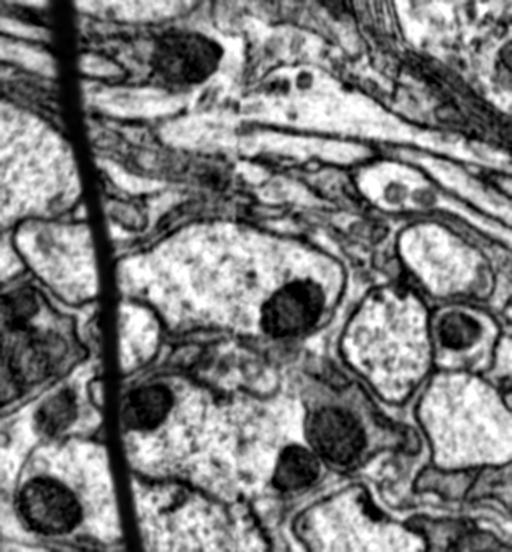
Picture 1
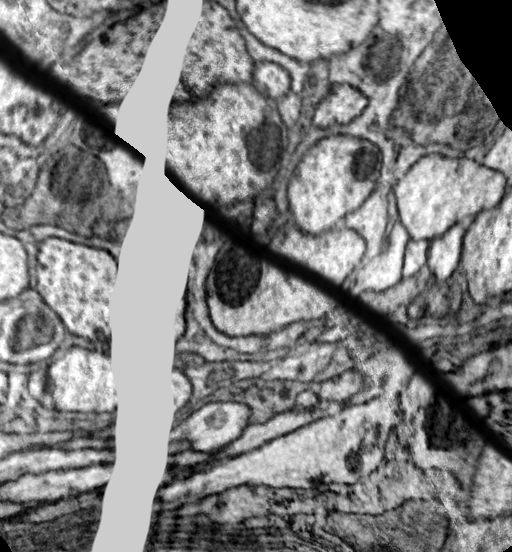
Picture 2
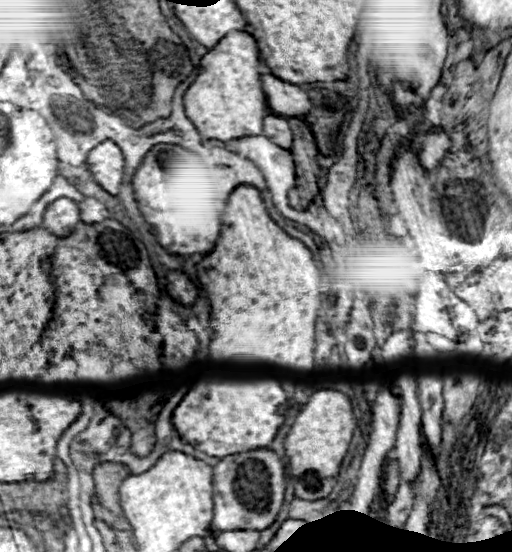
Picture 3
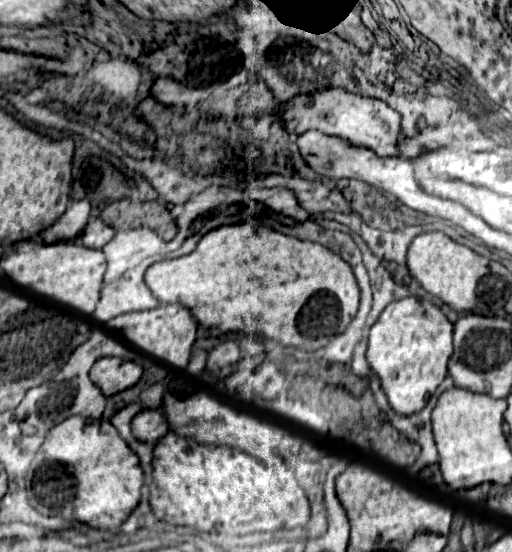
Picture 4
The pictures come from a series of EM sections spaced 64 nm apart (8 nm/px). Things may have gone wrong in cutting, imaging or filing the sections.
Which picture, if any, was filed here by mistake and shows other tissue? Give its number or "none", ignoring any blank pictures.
none

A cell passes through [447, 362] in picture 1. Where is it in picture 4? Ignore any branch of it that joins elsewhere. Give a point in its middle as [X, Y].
[489, 352]

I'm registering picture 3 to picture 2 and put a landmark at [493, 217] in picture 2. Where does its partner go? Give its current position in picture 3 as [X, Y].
[267, 43]

